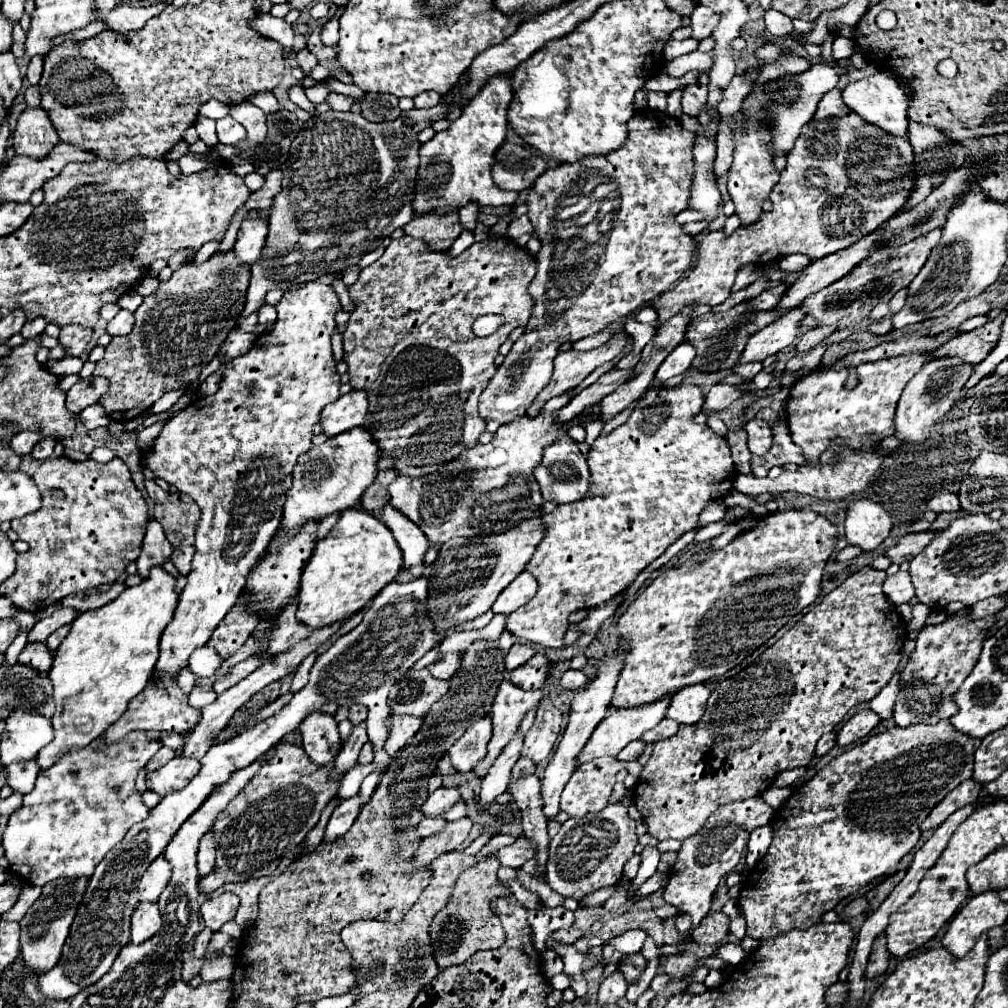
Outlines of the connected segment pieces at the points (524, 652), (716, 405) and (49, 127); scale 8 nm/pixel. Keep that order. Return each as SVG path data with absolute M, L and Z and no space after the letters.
M513 644L511 650L507 652L505 666L507 666L507 670L515 670L517 666L525 664L525 662L531 660L533 656L535 656L535 650L533 650L529 644Z
M717 384L709 390L707 394L707 400L705 400L705 408L709 412L713 410L723 410L727 408L731 402L735 402L737 398L745 396L747 390L739 390L737 386L731 386L731 384Z
M41 106L27 108L19 120L13 134L13 148L17 154L29 154L41 158L53 150L59 142L59 136Z

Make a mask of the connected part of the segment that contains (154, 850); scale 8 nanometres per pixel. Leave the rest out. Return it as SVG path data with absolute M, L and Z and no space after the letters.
M423 612L423 616L417 616L417 624L411 626L411 632L403 634L411 634L401 636L401 640L407 640L407 644L375 644L375 640L369 638L369 646L365 636L353 636L353 632L341 636L325 654L317 658L315 666L311 668L307 686L299 690L285 708L269 716L265 722L259 722L257 726L239 732L229 742L213 746L205 754L205 758L199 760L201 770L191 778L191 782L183 790L163 796L163 800L149 812L149 818L133 826L125 834L125 838L97 864L97 870L89 880L77 916L71 924L71 932L65 940L61 960L57 962L57 966L53 966L53 970L49 970L49 976L41 976L39 980L41 992L49 998L73 998L77 992L95 984L101 976L109 972L119 950L129 942L131 914L139 904L137 882L141 882L141 874L145 874L147 866L165 850L169 840L175 836L181 824L201 806L201 802L205 802L205 798L209 798L209 794L217 786L221 786L221 782L227 782L231 778L233 770L241 770L243 766L253 764L253 760L261 758L289 732L293 732L309 712L319 710L323 704L335 702L337 706L353 706L355 702L361 702L369 708L367 734L369 742L373 744L375 770L363 780L359 790L363 804L367 804L367 800L373 796L373 790L379 784L379 776L385 772L391 760L391 756L383 750L383 744L389 736L389 730L385 726L385 720L391 712L387 706L389 688L397 678L401 678L409 668L413 668L413 664L419 658L423 658L425 652L429 652L441 640L441 636L435 634L435 626L431 624L427 612Z

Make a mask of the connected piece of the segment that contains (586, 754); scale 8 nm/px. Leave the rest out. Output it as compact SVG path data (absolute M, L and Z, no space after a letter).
M665 696L653 704L645 704L639 708L629 708L629 710L611 710L609 708L607 716L595 728L595 732L591 734L585 748L577 754L577 764L591 762L593 758L599 758L599 756L617 756L629 742L639 740L645 730L651 730L653 726L657 726L657 722L661 722L661 718L665 718L667 706L669 706L669 696Z

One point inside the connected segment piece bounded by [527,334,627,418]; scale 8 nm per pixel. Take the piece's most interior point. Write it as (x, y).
(571, 368)

